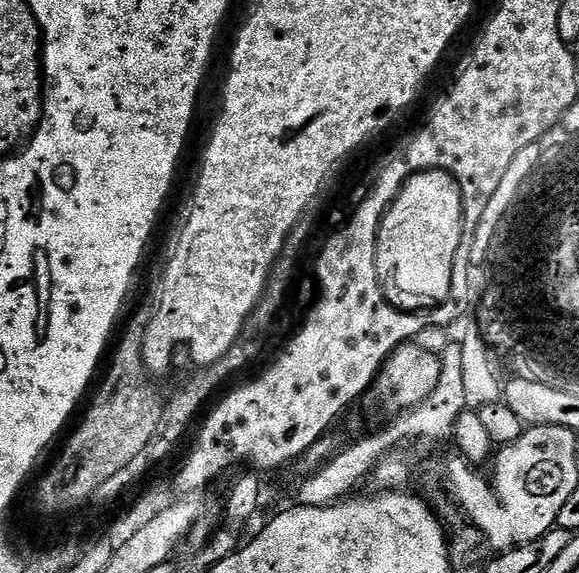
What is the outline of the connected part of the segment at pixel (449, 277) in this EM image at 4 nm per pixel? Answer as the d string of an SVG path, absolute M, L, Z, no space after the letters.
M425 169L412 174L380 220L376 236L376 273L382 279L391 279L400 291L424 293L429 299L445 298L445 294L452 292L454 255L458 243L462 243L463 222L464 200L460 198L460 183L451 173L443 169Z

